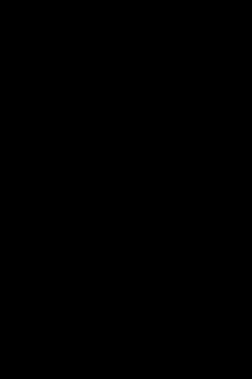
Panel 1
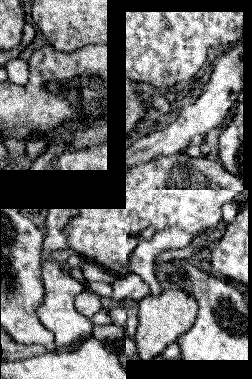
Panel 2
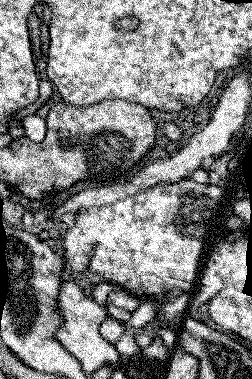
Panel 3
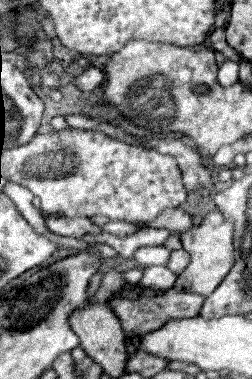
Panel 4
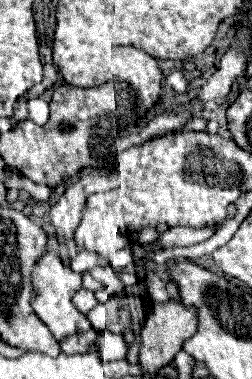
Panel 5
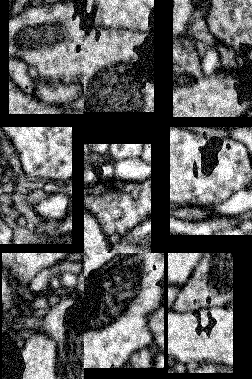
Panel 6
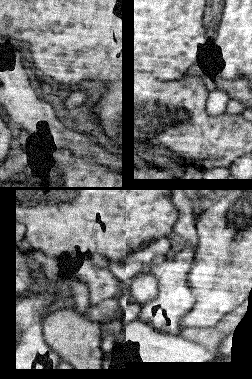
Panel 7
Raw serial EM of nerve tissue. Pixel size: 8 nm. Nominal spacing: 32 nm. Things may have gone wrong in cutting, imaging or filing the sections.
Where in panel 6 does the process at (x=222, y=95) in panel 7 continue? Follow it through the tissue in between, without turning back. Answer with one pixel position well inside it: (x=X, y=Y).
(x=210, y=62)

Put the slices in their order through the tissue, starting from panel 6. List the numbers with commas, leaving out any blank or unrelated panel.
6, 4, 5, 3, 2, 7

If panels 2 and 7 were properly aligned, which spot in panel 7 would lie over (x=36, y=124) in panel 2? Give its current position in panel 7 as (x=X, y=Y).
(x=194, y=154)

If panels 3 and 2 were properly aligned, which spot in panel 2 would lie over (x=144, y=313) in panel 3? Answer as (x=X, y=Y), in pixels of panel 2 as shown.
(x=125, y=288)

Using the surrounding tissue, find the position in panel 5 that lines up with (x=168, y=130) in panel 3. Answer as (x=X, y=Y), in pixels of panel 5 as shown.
(x=171, y=77)

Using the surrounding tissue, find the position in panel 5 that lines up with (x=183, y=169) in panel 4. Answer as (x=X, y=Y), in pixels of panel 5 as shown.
(x=82, y=208)

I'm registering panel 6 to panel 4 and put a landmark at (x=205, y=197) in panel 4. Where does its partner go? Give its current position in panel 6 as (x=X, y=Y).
(x=26, y=322)

